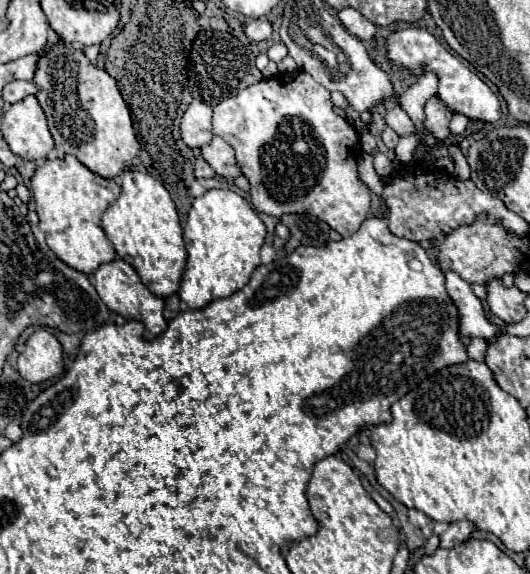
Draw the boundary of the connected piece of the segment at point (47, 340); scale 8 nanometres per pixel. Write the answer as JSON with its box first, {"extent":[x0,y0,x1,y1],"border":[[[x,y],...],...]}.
{"extent":[17,329,63,383],"border":[[[37,329],[25,343],[19,355],[17,369],[23,379],[41,383],[63,373],[63,349],[61,343],[45,329]]]}

